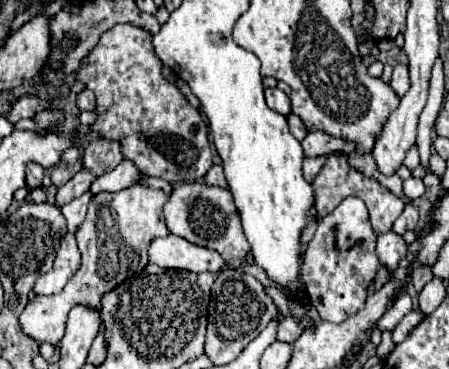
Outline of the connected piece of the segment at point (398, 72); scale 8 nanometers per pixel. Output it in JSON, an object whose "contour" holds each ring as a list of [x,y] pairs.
{"contour":[[[397,63],[397,65],[393,67],[391,87],[393,87],[393,89],[395,89],[395,93],[397,93],[397,95],[401,95],[401,97],[403,97],[403,95],[409,91],[411,81],[409,81],[409,69],[407,69],[407,65]]]}

